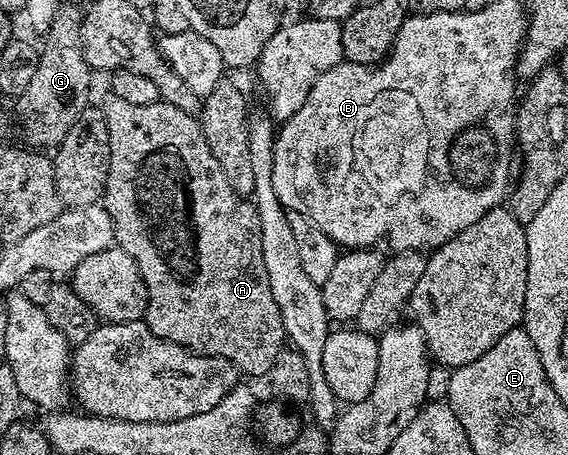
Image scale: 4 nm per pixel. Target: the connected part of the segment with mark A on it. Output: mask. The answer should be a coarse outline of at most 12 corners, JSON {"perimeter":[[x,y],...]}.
{"perimeter":[[103,108],[155,337],[268,376],[259,213],[198,116]]}

